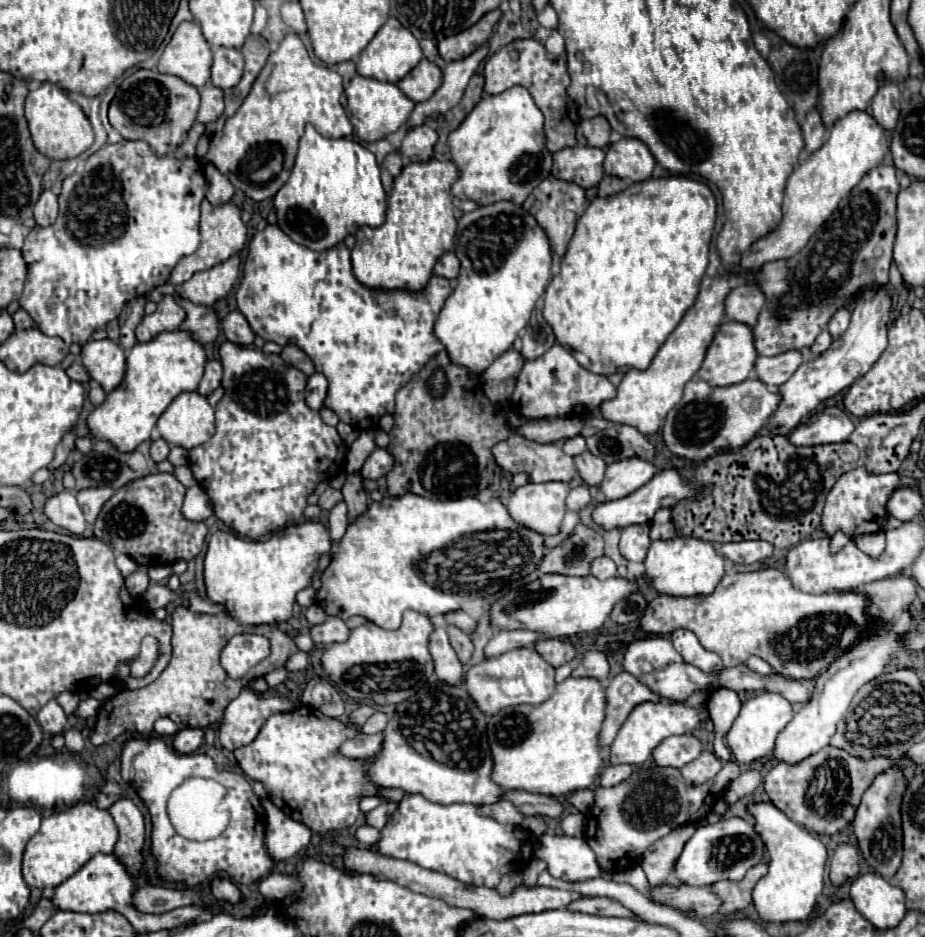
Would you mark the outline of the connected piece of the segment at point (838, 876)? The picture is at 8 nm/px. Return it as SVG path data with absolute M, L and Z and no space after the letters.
M850 843L838 845L838 849L832 855L830 861L830 881L832 885L840 887L846 883L846 879L854 879L860 873L860 861L858 861L858 849Z

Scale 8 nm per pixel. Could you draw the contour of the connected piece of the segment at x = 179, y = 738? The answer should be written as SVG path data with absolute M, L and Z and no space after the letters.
M184 727L180 729L176 735L174 735L174 741L172 741L172 749L178 751L178 753L194 753L202 747L202 737L204 737L204 731L202 729L190 729L190 727Z

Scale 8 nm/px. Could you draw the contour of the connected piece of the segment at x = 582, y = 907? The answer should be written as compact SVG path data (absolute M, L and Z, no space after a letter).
M580 897L568 905L570 911L580 911L580 913L590 913L590 915L600 915L600 917L630 917L638 919L634 911L626 909L622 903L610 897Z

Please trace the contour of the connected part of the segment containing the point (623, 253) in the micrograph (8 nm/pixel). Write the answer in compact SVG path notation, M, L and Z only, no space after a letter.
M678 175L660 177L660 179L646 179L642 183L634 183L626 191L620 191L620 193L610 195L606 199L600 199L600 197L594 199L576 223L576 231L568 243L560 273L546 287L542 315L548 321L548 325L552 327L556 341L562 347L566 347L582 367L586 367L588 371L594 371L594 373L610 375L610 373L614 373L614 369L620 371L624 367L626 369L646 369L650 365L652 357L658 353L660 345L666 341L666 337L674 331L674 327L680 323L684 313L696 301L700 281L702 281L706 267L708 267L708 249L710 249L710 241L712 241L714 219L716 219L716 201L714 201L714 195L708 189L708 185L688 179L688 177L678 177Z

